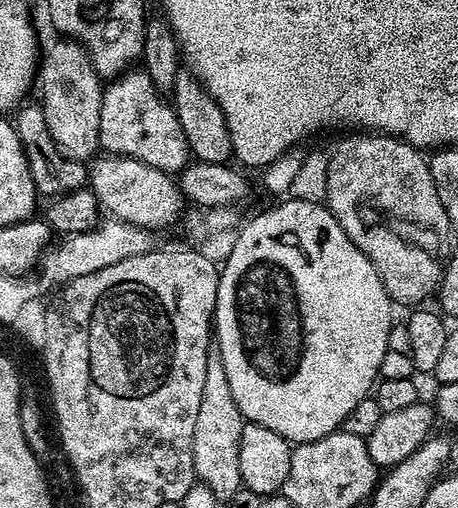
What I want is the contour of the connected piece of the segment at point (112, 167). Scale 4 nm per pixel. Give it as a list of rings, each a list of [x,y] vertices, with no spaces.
[[[130,155],[96,156],[89,165],[91,166],[91,182],[89,182],[89,188],[91,192],[94,193],[95,198],[98,199],[100,206],[102,206],[106,212],[107,209],[111,212],[108,214],[110,214],[114,220],[133,223],[142,229],[160,231],[159,229],[169,228],[170,225],[182,215],[185,198],[183,196],[183,190],[179,188],[174,180],[170,181],[161,170],[154,169],[151,165],[154,164]]]

